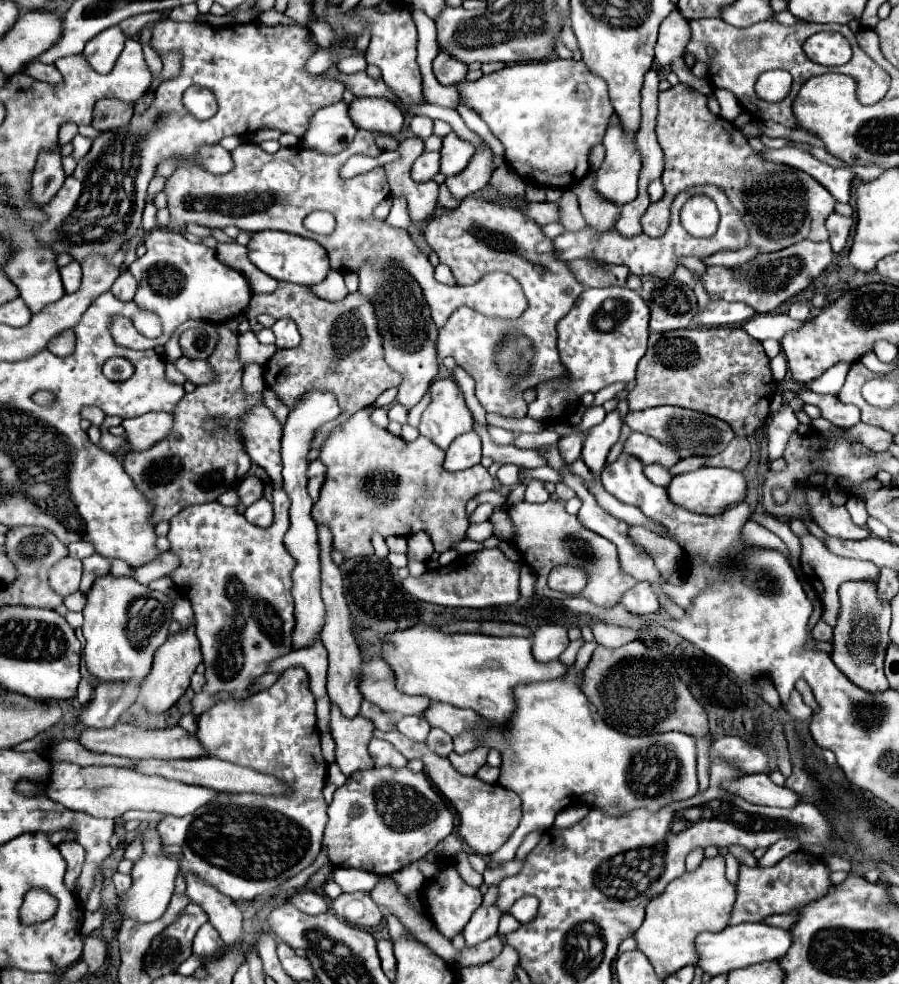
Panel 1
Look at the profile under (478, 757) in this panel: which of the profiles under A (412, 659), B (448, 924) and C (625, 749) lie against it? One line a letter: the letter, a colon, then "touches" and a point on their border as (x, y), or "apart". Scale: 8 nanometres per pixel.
A: apart
B: apart
C: touches (471, 750)

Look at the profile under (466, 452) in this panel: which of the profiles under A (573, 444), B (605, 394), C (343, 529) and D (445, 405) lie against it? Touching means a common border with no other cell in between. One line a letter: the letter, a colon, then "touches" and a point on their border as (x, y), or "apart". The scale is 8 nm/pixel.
A: apart
B: apart
C: touches (455, 470)
D: touches (458, 436)

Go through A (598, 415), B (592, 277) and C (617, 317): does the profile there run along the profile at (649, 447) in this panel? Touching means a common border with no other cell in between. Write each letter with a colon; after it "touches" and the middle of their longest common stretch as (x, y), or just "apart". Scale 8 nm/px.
A: apart
B: apart
C: apart

